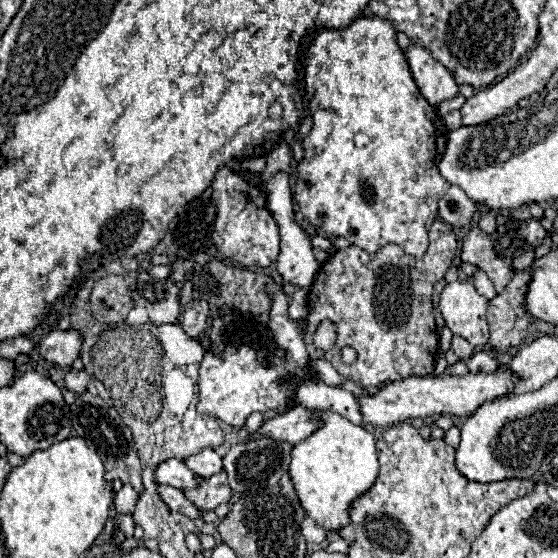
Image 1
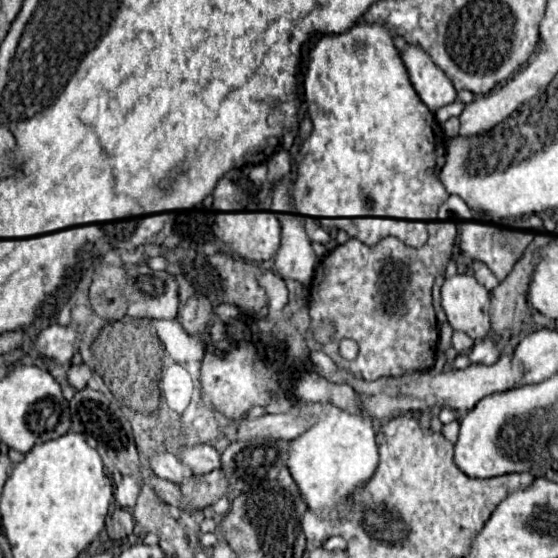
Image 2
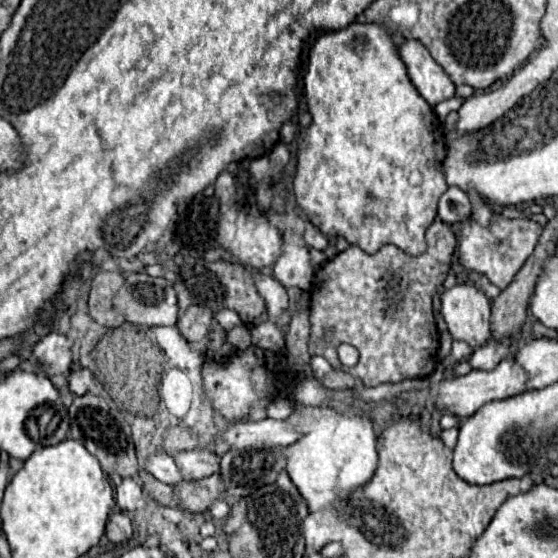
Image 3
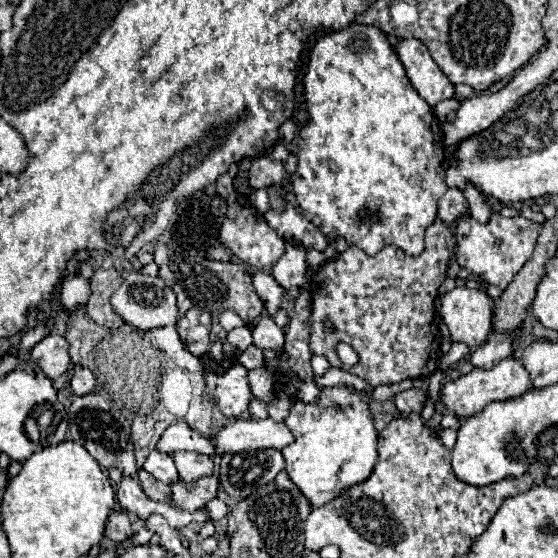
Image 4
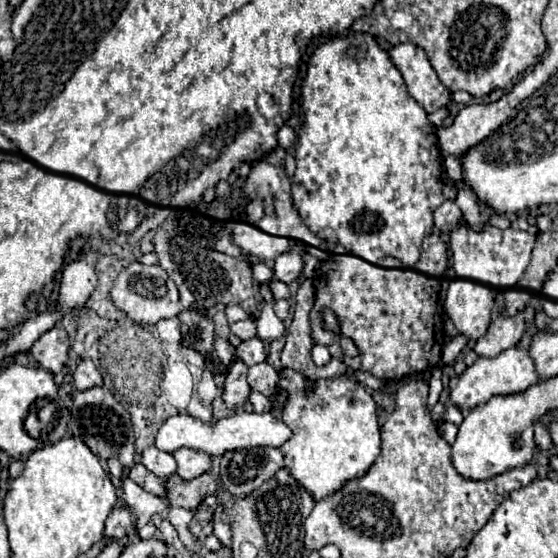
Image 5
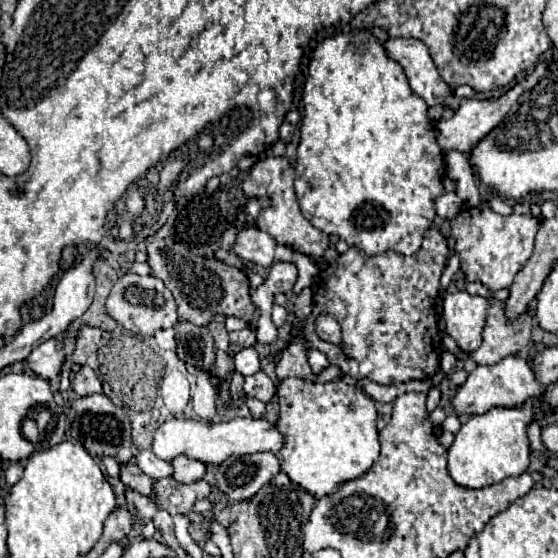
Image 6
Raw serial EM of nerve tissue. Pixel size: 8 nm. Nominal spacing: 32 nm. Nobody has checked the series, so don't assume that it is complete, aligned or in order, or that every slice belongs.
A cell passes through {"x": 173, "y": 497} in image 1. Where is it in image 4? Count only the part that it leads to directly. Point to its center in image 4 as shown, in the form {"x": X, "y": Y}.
{"x": 159, "y": 492}

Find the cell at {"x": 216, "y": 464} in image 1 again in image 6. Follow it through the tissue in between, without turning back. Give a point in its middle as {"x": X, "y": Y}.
{"x": 185, "y": 470}

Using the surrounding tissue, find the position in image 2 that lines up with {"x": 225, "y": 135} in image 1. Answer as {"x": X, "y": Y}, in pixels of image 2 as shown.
{"x": 225, "y": 142}

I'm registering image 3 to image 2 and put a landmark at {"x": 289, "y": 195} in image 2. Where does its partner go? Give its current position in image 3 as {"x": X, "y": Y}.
{"x": 289, "y": 188}

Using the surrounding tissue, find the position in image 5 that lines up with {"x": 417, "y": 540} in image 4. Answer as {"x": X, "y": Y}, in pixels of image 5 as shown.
{"x": 418, "y": 536}

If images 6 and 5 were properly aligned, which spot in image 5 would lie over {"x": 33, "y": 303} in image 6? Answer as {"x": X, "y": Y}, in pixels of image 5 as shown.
{"x": 36, "y": 293}

